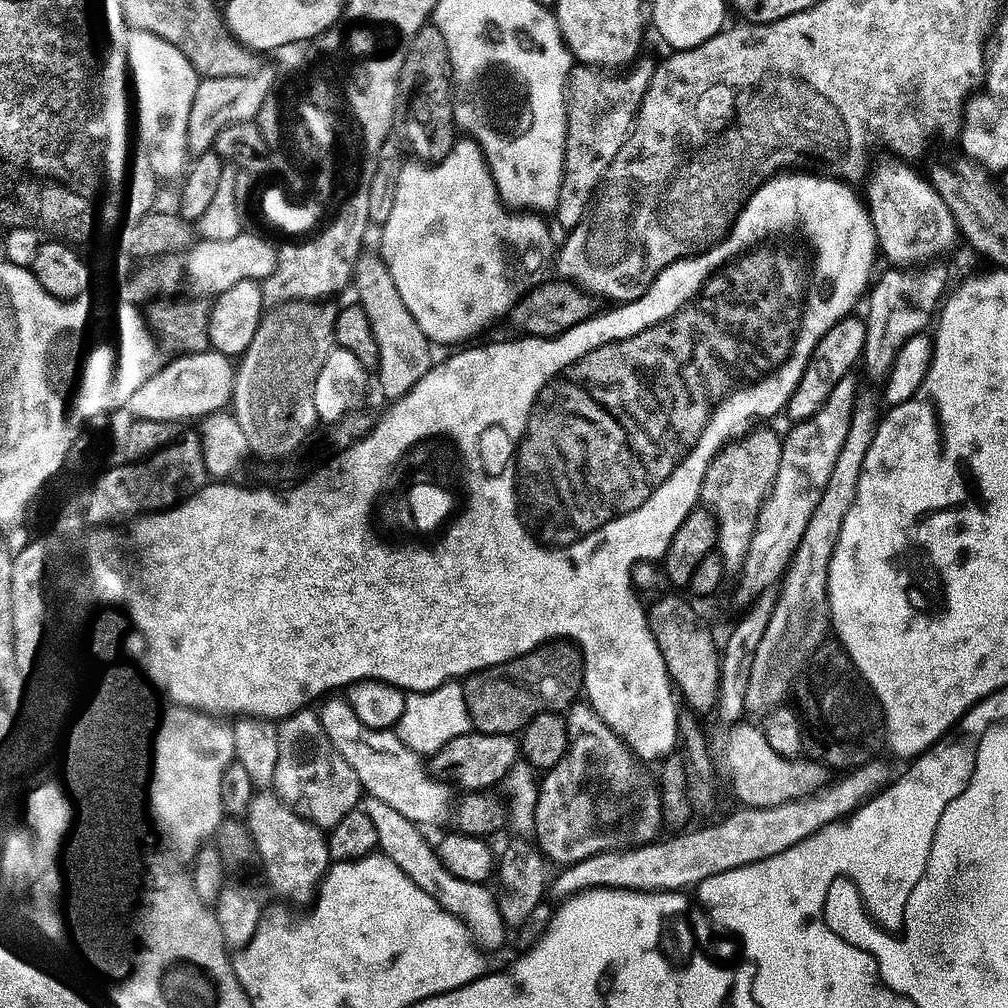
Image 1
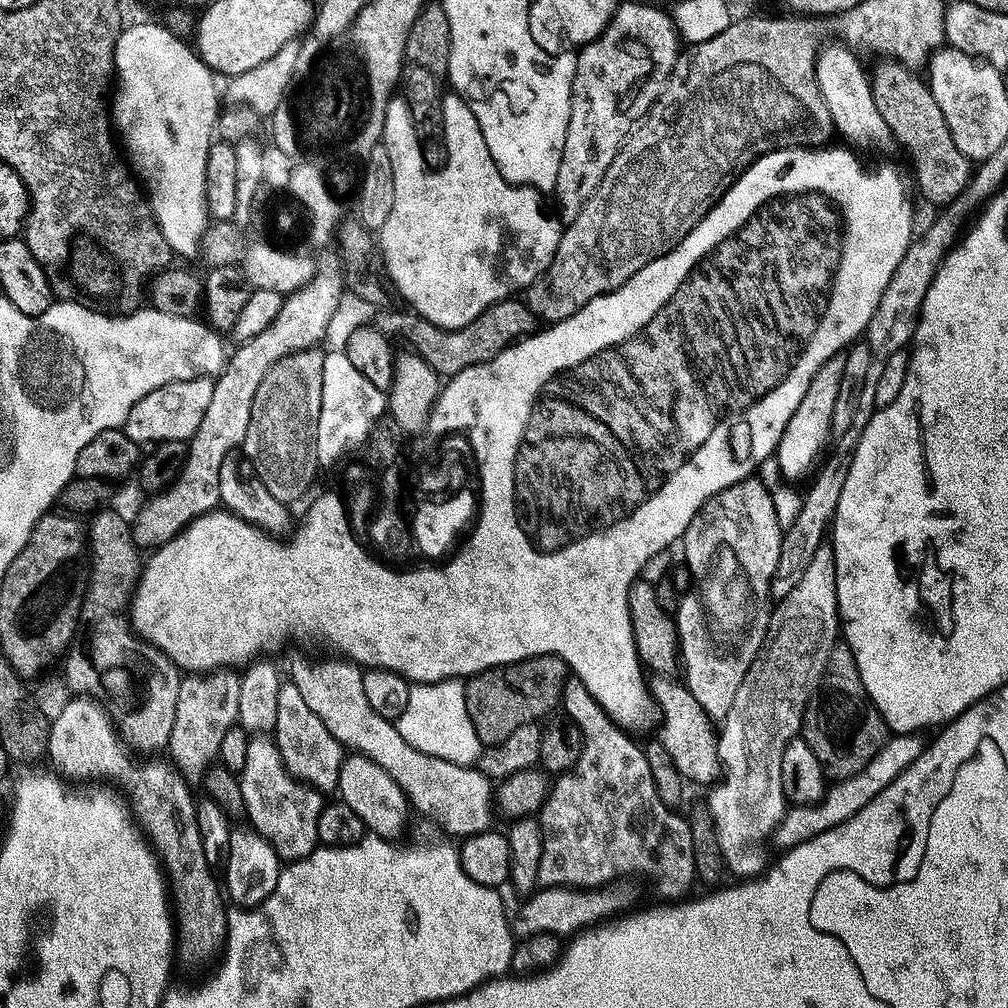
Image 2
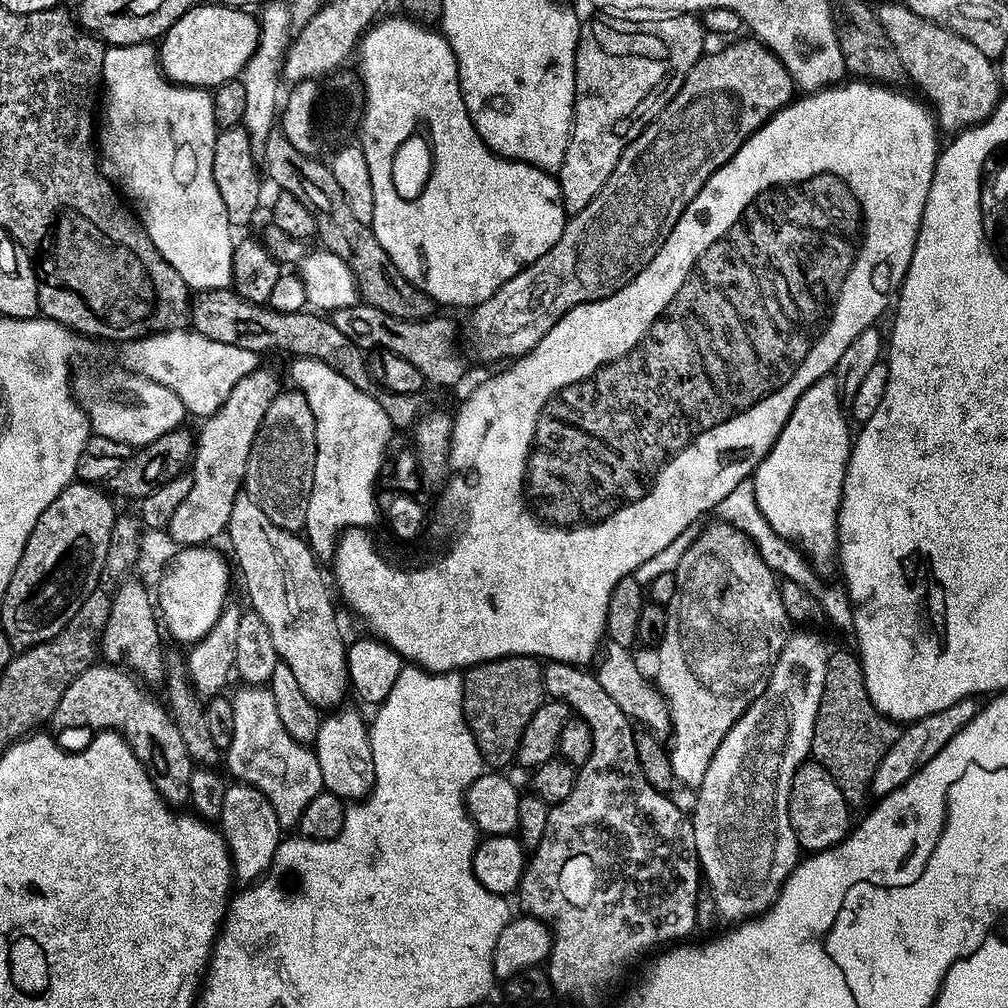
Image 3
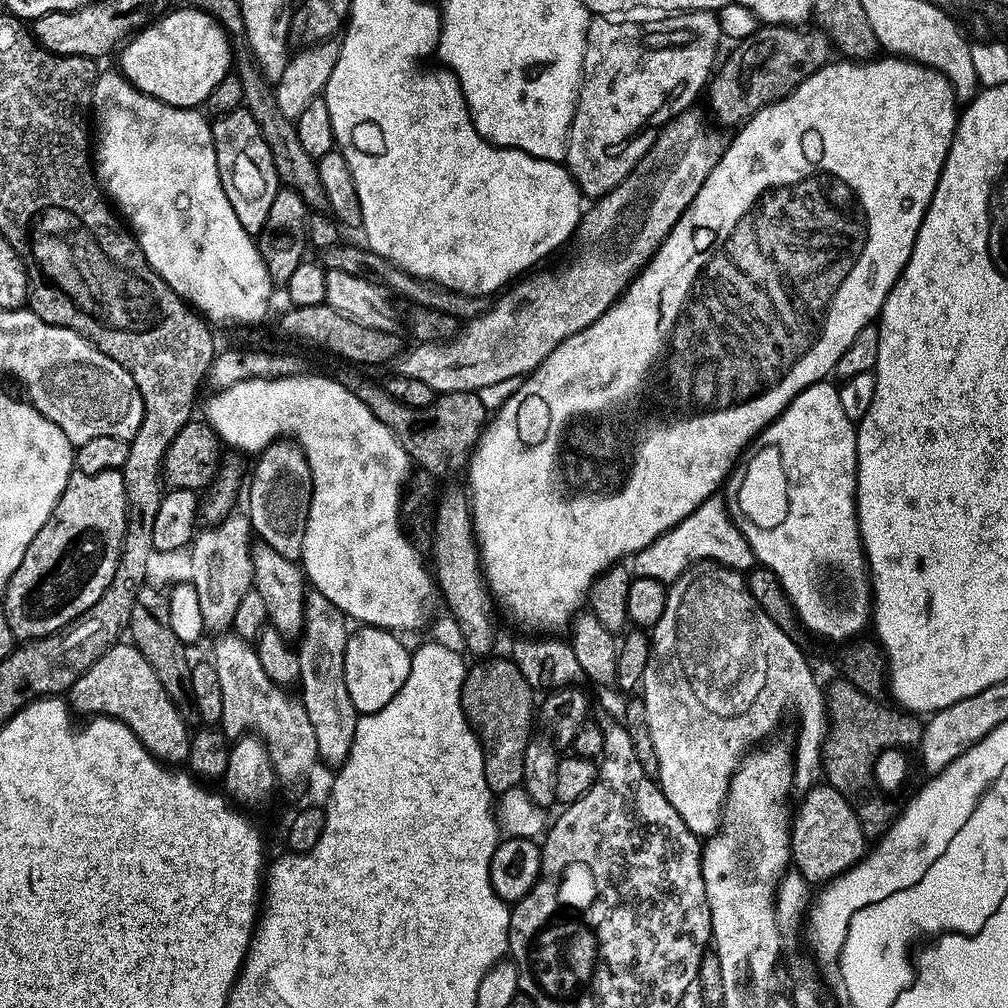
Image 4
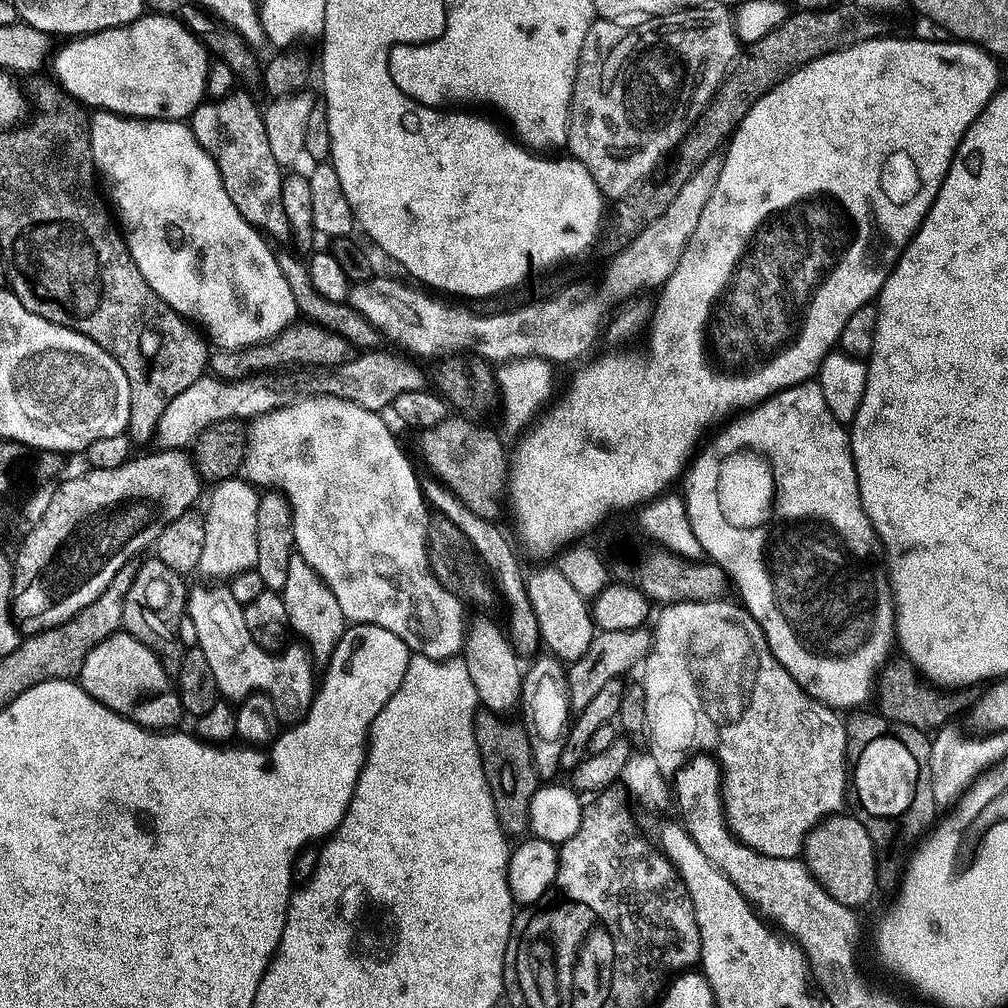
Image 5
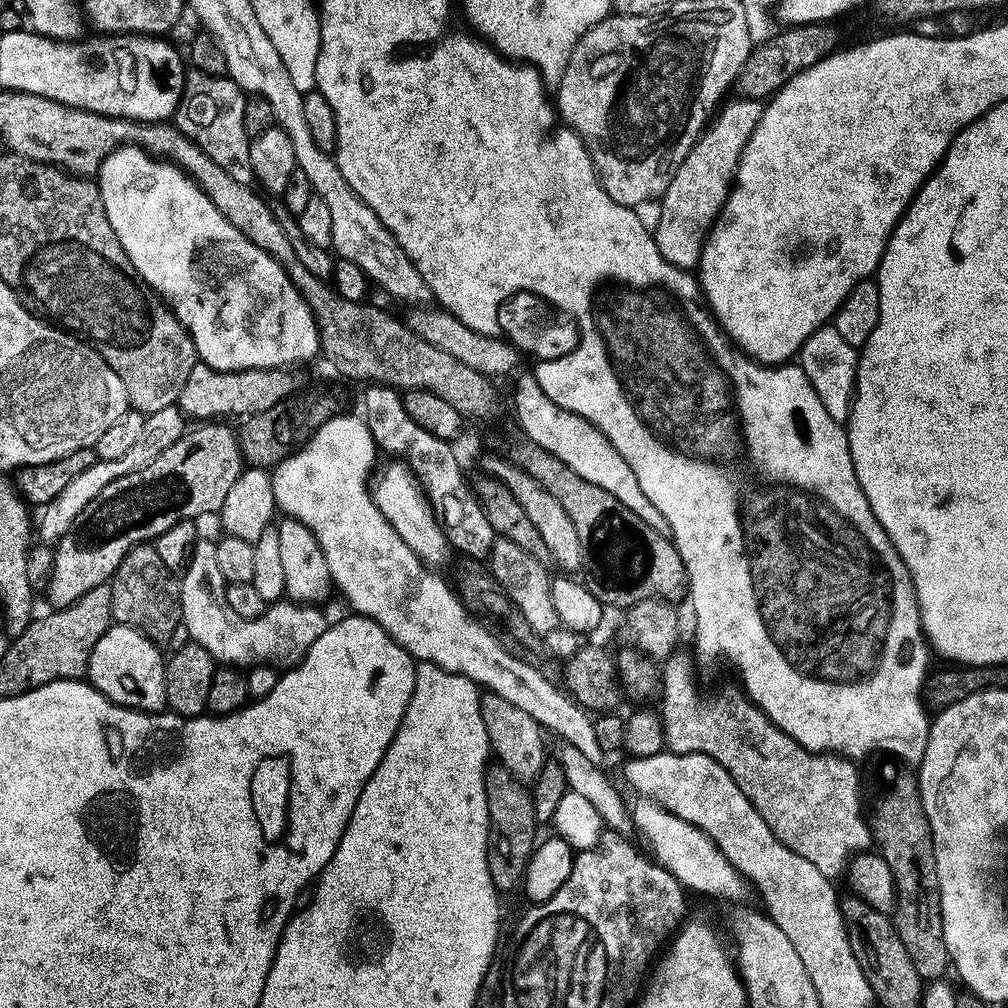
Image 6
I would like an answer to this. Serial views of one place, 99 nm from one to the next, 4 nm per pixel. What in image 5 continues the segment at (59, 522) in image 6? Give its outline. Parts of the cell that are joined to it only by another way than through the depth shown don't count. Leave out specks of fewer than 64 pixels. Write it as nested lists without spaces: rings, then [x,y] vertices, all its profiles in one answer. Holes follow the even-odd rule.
[[[370,350],[347,360],[337,368],[297,368],[284,370],[279,374],[257,374],[247,380],[231,382],[219,378],[205,378],[194,382],[186,394],[180,394],[170,402],[162,414],[162,422],[156,431],[155,443],[164,450],[188,450],[195,445],[200,435],[216,423],[227,420],[251,422],[257,416],[288,408],[299,400],[310,400],[325,396],[331,400],[350,402],[384,414],[395,405],[398,398],[407,392],[423,392],[429,387],[429,377],[411,359],[384,353],[384,350]]]

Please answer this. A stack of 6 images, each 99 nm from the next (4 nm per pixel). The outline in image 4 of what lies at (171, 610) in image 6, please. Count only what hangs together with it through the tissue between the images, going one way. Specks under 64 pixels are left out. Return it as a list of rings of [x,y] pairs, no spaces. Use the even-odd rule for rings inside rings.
[[[145,591],[134,606],[130,625],[130,640],[146,658],[146,662],[150,662],[150,666],[154,666],[154,674],[158,674],[162,686],[166,686],[166,694],[170,694],[170,698],[176,704],[176,709],[180,711],[184,719],[189,722],[199,721],[200,715],[192,702],[194,660],[188,657],[189,645],[183,644],[178,638],[178,634],[174,634],[174,626],[170,622],[168,600],[159,591]]]

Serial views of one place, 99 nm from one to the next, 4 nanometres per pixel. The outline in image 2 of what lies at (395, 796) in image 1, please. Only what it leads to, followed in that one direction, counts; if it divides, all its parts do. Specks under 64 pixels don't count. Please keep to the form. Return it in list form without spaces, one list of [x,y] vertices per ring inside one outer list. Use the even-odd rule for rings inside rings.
[[[343,658],[332,660],[296,660],[292,664],[291,683],[298,686],[302,699],[322,718],[326,730],[334,734],[336,741],[344,745],[349,753],[365,756],[370,762],[377,763],[382,770],[390,774],[390,778],[401,787],[408,798],[408,803],[424,816],[437,820],[452,836],[467,838],[489,831],[493,827],[494,817],[494,784],[493,781],[480,771],[479,767],[463,768],[460,764],[450,764],[433,756],[422,754],[402,738],[399,727],[389,720],[387,715],[374,706],[370,706],[370,698],[366,698],[364,672],[359,664],[351,663]]]

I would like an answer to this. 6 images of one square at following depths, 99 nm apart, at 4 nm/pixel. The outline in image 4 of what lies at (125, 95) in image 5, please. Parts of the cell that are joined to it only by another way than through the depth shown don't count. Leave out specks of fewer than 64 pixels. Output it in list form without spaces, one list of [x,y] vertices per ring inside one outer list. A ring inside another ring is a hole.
[[[187,11],[172,12],[165,20],[156,20],[132,36],[119,53],[118,68],[137,90],[155,100],[175,108],[200,110],[233,71],[233,41],[213,16]]]

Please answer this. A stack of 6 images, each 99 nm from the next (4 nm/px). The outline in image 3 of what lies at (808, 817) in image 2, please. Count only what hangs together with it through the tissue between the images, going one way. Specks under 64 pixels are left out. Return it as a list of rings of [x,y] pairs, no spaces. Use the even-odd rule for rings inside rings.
[[[973,698],[958,702],[958,706],[950,706],[950,710],[942,710],[942,714],[930,714],[930,718],[922,718],[909,723],[901,731],[898,742],[894,742],[894,746],[890,746],[890,754],[886,754],[886,758],[882,758],[872,779],[871,795],[883,798],[894,794],[894,790],[908,785],[926,765],[934,762],[934,758],[938,758],[938,754],[942,754],[942,750],[946,750],[946,746],[950,746],[950,742],[957,734],[966,730],[966,726],[970,726],[970,722],[974,722],[974,718],[978,718],[980,711],[982,711],[981,701]]]

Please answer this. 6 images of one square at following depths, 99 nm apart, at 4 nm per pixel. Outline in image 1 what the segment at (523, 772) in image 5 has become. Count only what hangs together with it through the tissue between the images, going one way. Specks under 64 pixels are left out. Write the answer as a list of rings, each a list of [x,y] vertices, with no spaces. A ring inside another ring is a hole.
[[[571,650],[537,654],[473,672],[463,681],[472,727],[482,735],[515,737],[547,712],[567,713],[584,692],[584,660]]]

